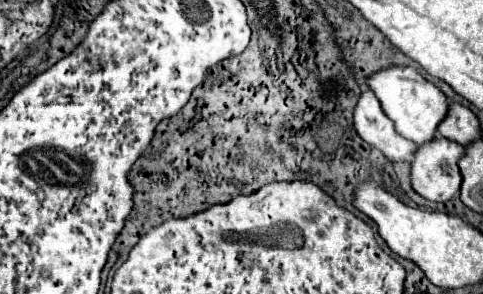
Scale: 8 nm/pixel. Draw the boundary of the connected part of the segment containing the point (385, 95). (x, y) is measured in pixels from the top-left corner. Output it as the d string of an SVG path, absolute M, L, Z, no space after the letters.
M390 67L390 69L382 69L382 71L374 73L368 79L368 85L376 93L378 101L382 103L384 113L394 121L396 131L402 137L406 137L418 145L426 145L428 141L436 139L436 129L448 113L448 99L434 83L426 81L412 67Z

